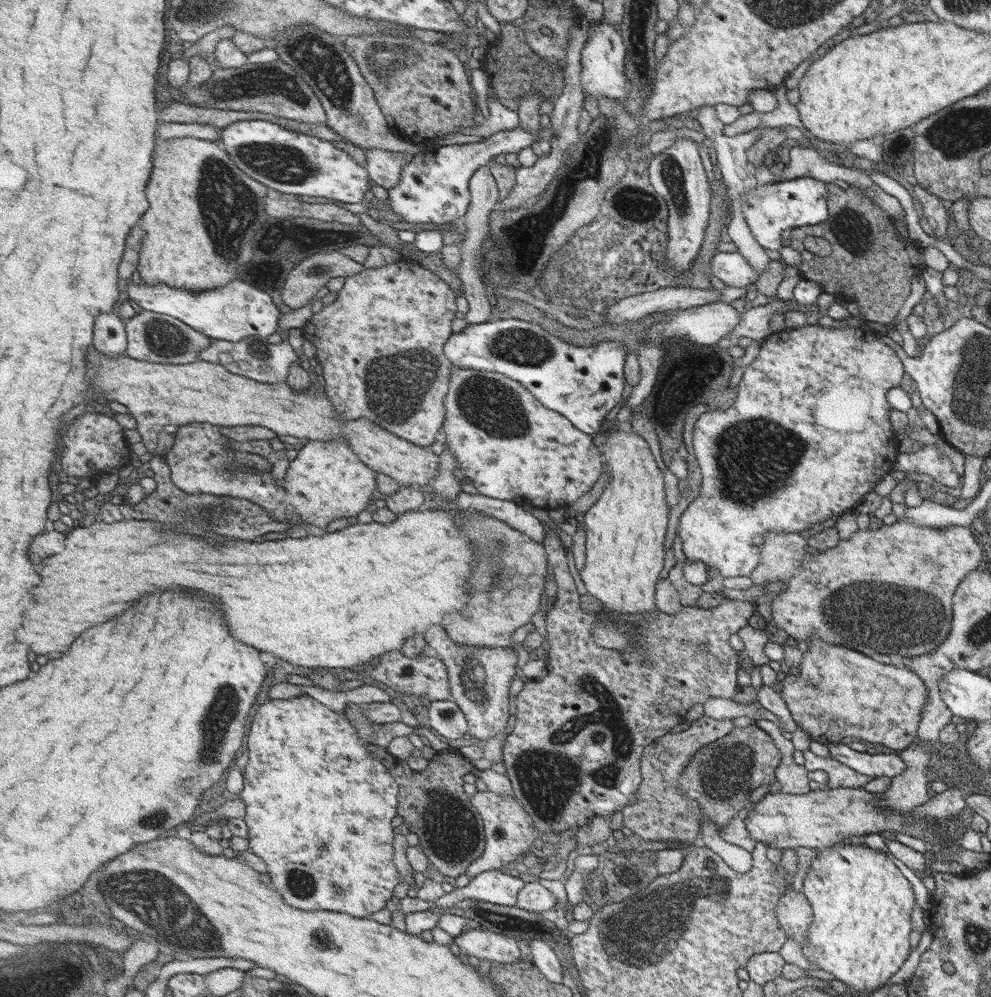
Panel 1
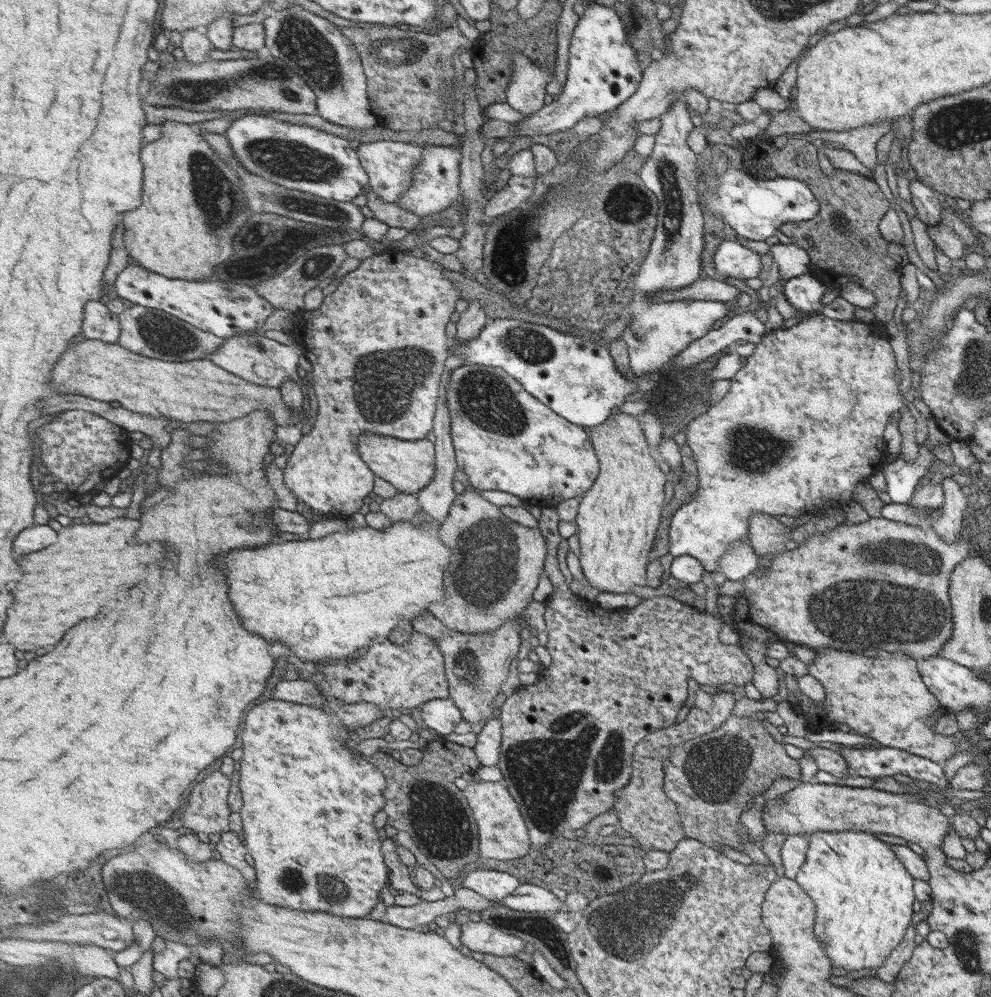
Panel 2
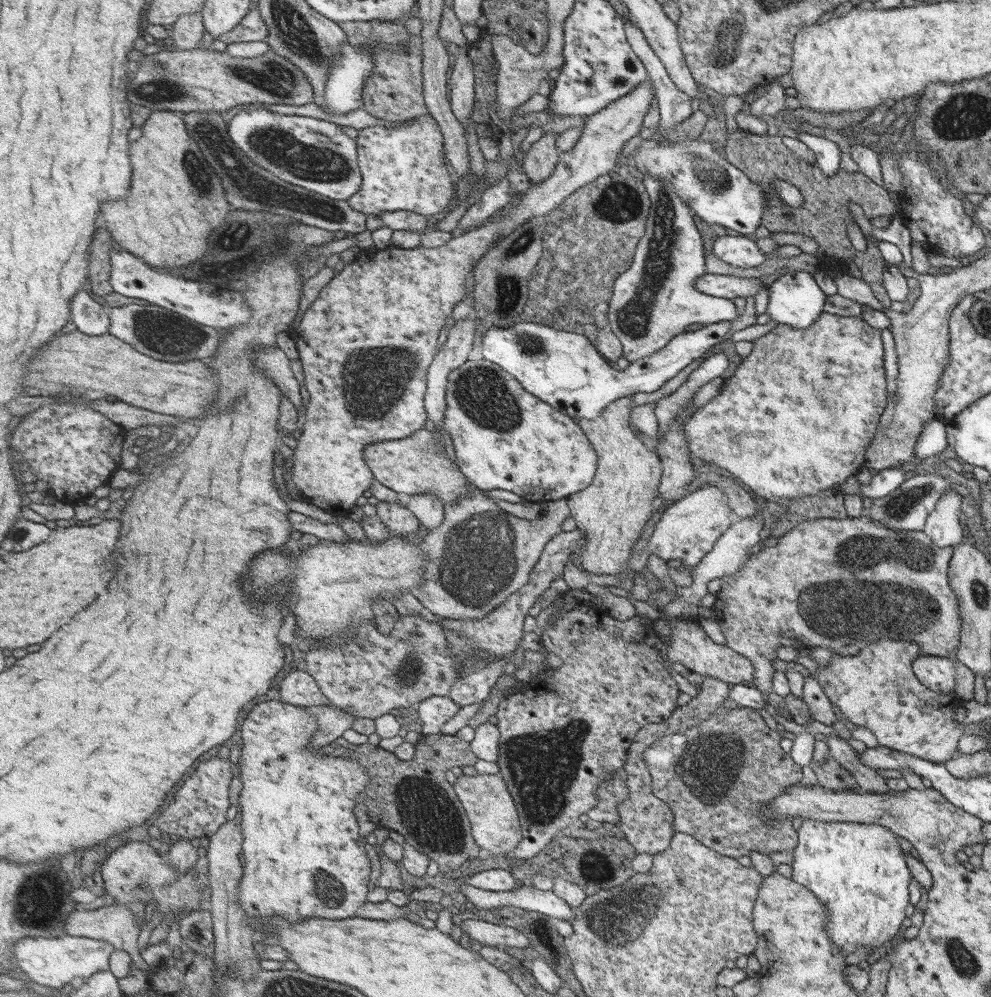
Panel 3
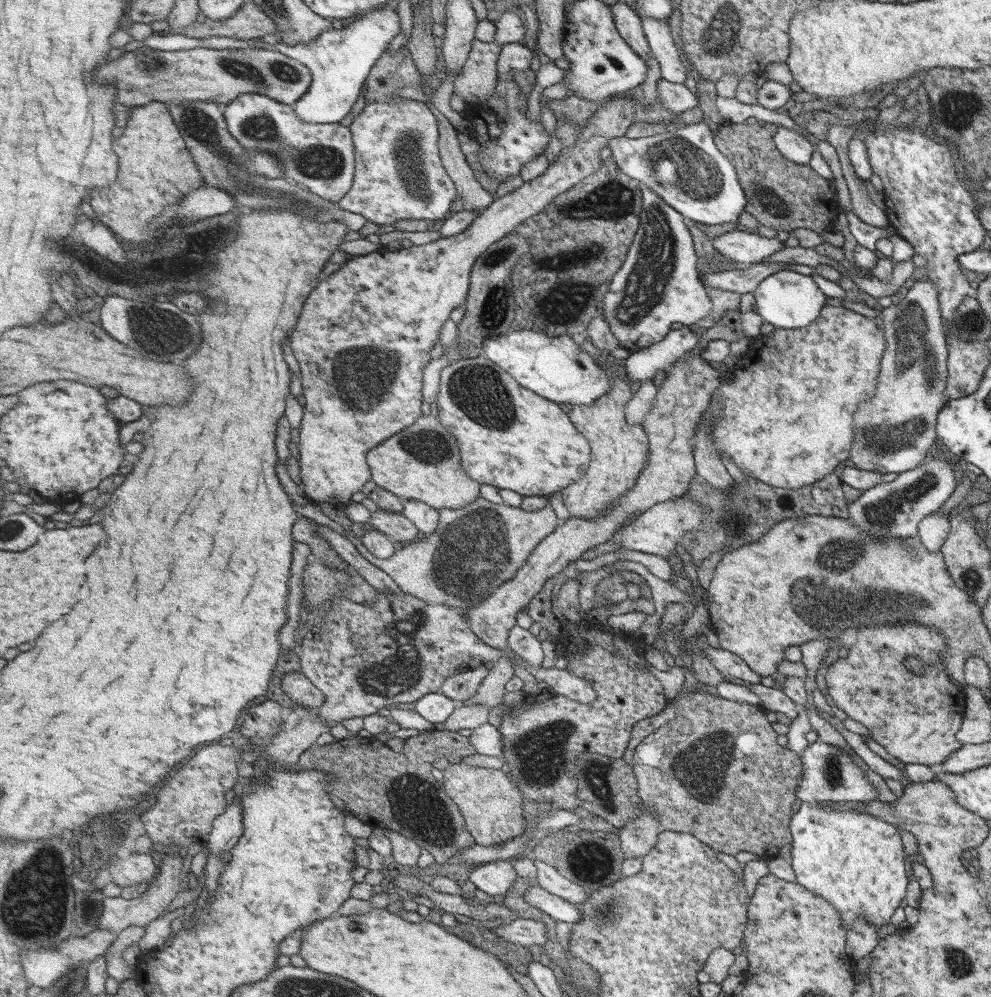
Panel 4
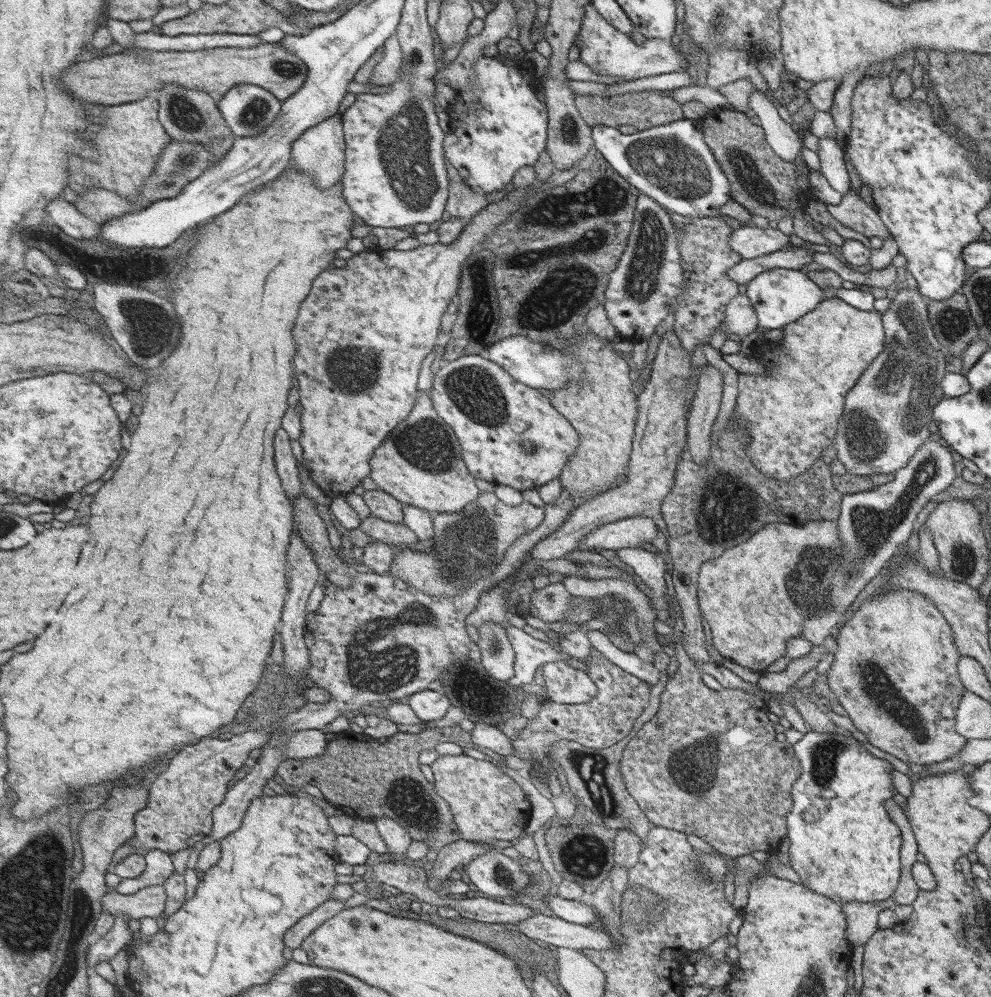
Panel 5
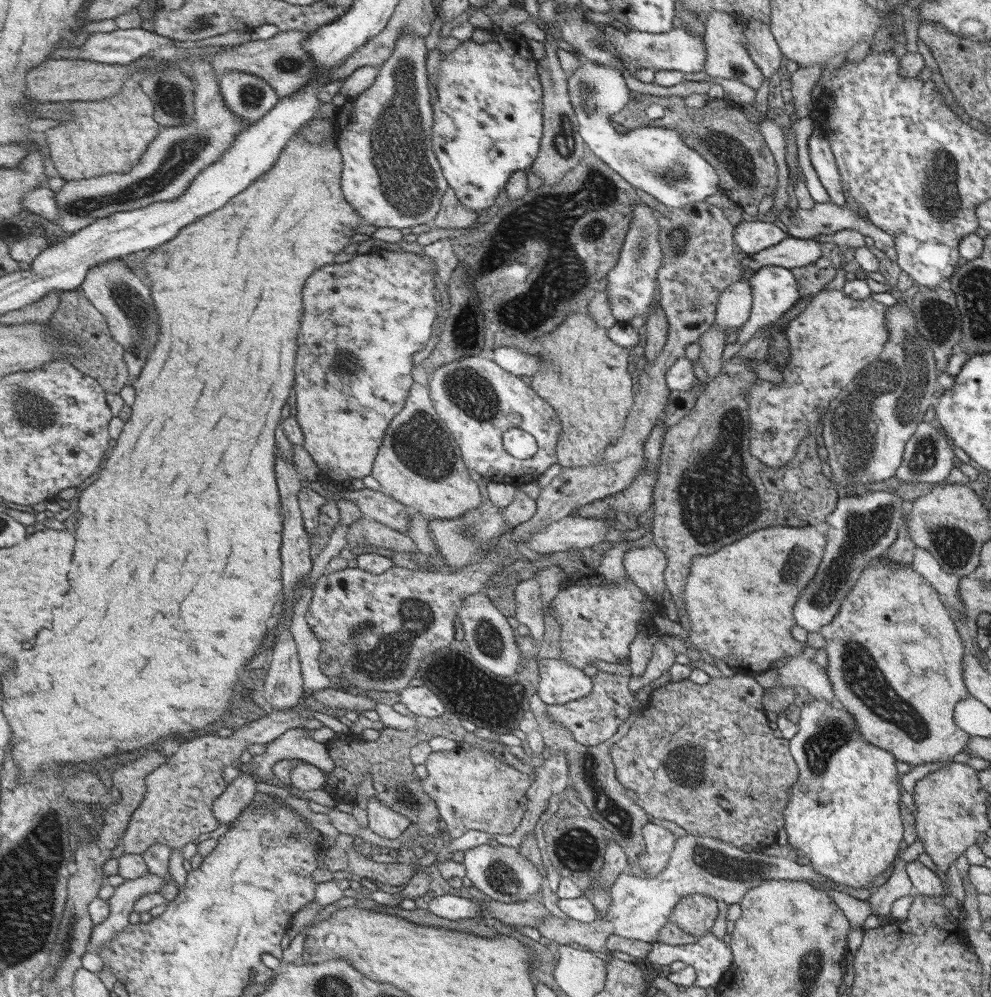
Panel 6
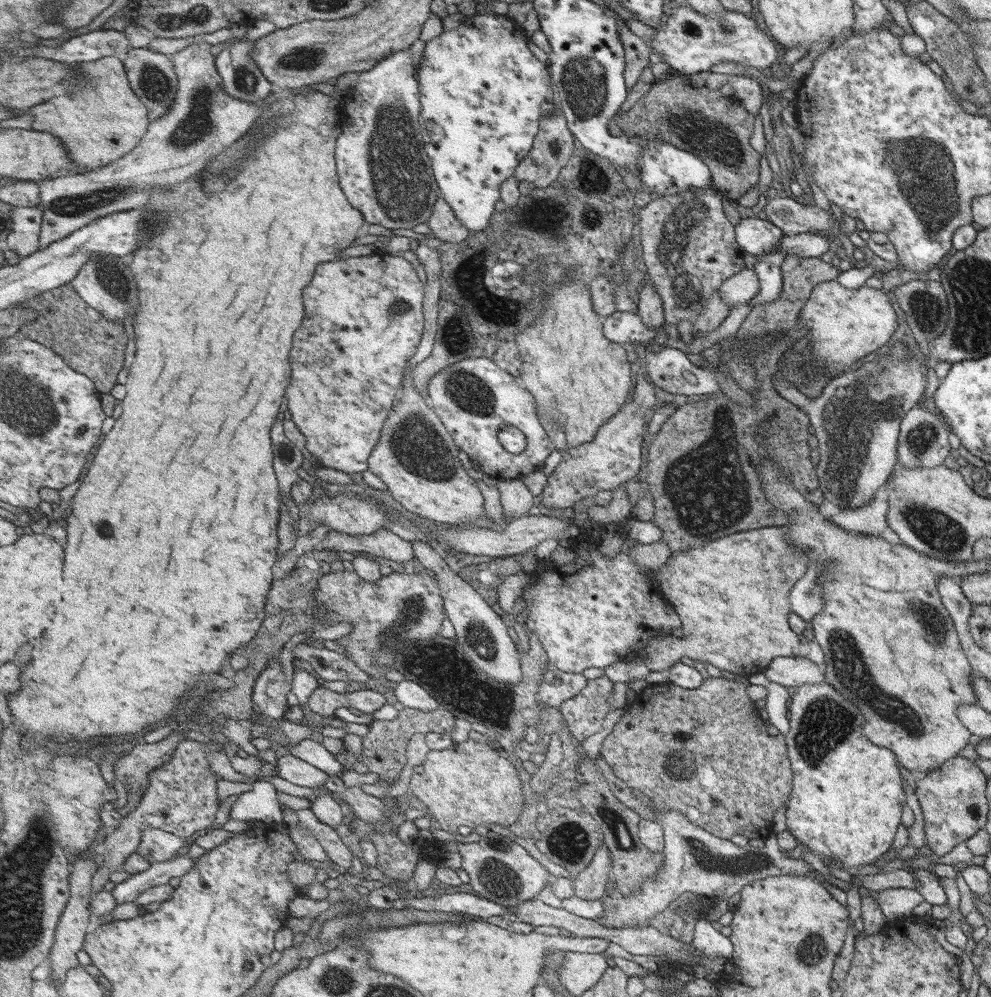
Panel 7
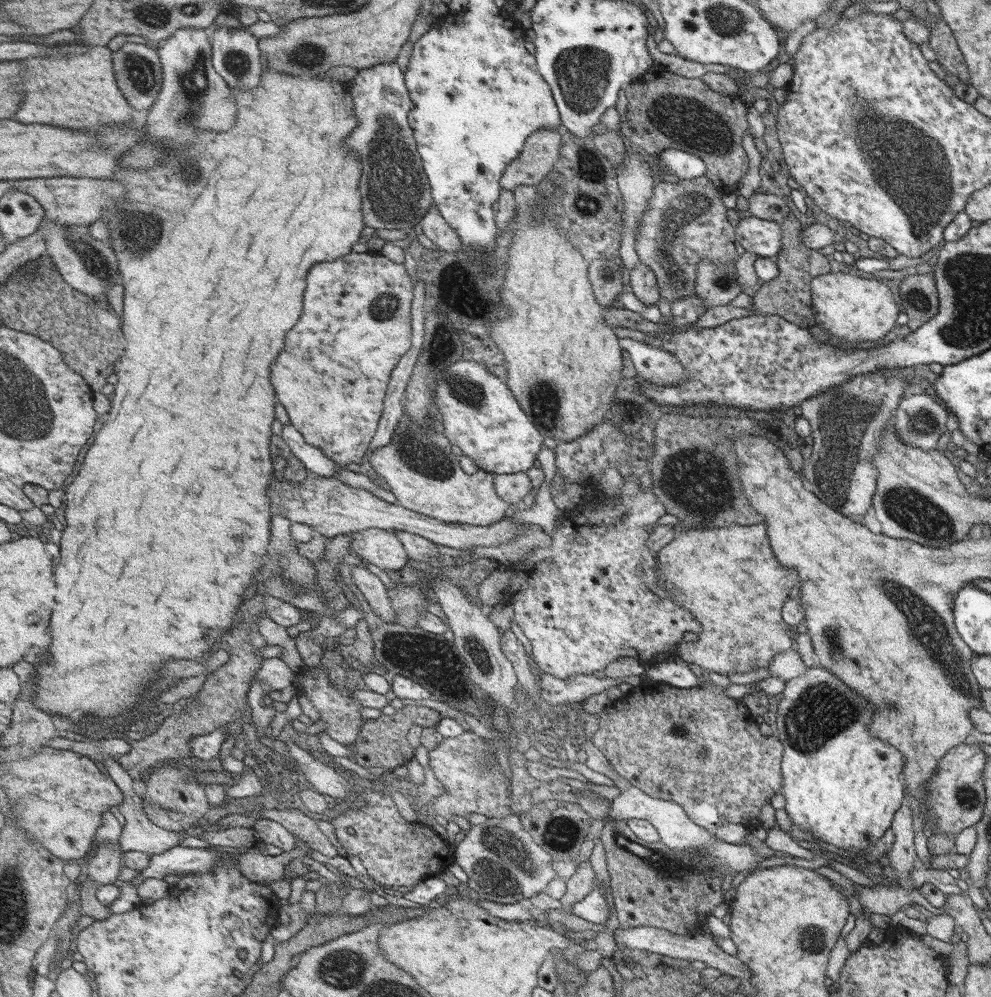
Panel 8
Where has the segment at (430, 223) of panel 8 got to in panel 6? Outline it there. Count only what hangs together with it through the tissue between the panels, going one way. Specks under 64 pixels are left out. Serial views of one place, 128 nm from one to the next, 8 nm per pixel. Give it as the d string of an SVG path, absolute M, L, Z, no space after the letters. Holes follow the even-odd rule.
M447 190L443 196L441 210L431 220L437 228L469 228L477 220L478 214L459 206L459 200L453 190Z

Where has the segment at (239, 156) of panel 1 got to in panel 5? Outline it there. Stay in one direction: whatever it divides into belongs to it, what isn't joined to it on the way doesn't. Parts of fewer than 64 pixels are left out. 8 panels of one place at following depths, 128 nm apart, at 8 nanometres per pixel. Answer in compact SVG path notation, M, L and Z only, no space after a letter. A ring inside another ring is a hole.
M238 84L217 106L237 137L261 135L280 116L283 102L257 84ZM337 113L316 127L310 128L292 146L293 163L295 171L311 175L315 178L319 188L333 188L342 183L347 163L347 141L344 118Z

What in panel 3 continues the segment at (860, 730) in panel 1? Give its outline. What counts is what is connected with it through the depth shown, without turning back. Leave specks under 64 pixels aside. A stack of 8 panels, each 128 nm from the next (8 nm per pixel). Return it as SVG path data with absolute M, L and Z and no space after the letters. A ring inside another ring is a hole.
M879 640L855 656L835 657L827 668L819 668L814 677L831 705L851 724L867 728L879 746L944 764L958 753L959 739L967 729L951 719L958 703L953 694L931 692L916 679L911 680L911 662L920 654L919 645Z

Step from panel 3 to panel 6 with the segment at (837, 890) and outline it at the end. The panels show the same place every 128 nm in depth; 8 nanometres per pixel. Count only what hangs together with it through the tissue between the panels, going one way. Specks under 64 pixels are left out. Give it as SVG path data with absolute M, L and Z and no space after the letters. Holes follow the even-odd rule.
M813 701L803 703L800 706L799 720L797 722L797 732L790 738L790 756L793 758L795 765L798 766L799 778L798 783L791 791L791 800L787 803L785 812L786 822L783 825L783 830L787 836L787 848L793 848L799 854L803 854L809 860L810 867L819 872L830 882L834 884L844 884L851 888L865 888L866 890L873 890L873 880L879 874L883 874L887 870L887 866L893 862L895 854L897 854L897 846L901 842L901 814L897 808L899 802L899 786L897 786L897 772L895 772L895 758L889 752L881 752L877 745L863 742L864 738L859 736L857 732L857 724L853 722L853 716L846 711L845 708L833 708L826 702Z

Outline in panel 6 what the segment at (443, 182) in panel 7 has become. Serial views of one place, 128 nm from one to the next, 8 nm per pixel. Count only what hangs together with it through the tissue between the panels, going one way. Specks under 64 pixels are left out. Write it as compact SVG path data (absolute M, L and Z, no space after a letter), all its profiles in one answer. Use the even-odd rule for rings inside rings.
M498 30L491 32L491 41L487 43L473 43L472 41L461 41L461 45L449 53L441 52L441 60L439 61L439 75L436 79L436 101L433 104L435 115L435 128L431 134L433 142L433 152L435 159L438 160L439 168L445 181L448 184L448 190L453 190L459 200L459 206L479 214L479 210L485 210L493 204L493 198L503 190L506 186L507 178L510 178L516 171L525 171L533 164L533 160L537 158L537 148L539 147L539 138L541 138L541 87L539 86L540 78L537 78L535 72L535 60L531 58L531 54L525 50L523 42L515 42L509 38L517 38L517 35L505 34Z

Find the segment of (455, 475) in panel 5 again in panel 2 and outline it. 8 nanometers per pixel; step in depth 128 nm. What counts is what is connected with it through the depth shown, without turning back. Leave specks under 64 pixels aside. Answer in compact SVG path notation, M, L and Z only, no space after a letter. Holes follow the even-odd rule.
M367 433L358 440L359 456L370 465L376 477L392 484L399 493L417 493L434 478L436 458L434 444L423 438L419 440L401 440L395 437Z

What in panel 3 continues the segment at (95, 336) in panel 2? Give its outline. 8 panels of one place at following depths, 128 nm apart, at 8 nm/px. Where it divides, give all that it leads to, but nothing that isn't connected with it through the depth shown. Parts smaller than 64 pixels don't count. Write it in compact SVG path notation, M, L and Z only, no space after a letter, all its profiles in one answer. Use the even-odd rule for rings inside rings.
M89 291L80 292L72 300L72 322L89 336L107 334L112 325L110 310L95 302L89 296Z

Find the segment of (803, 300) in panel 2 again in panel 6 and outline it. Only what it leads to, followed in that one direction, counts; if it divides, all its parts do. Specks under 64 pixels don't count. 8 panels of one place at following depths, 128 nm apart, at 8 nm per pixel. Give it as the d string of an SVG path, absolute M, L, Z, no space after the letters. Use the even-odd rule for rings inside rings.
M763 266L749 278L749 289L751 289L752 296L749 318L737 330L735 342L724 345L721 358L723 362L729 361L736 352L739 352L740 348L755 334L756 330L766 326L766 324L775 322L798 302L799 290L797 290L797 282L795 282L795 278L791 276L789 271L789 269L781 268L780 266Z

